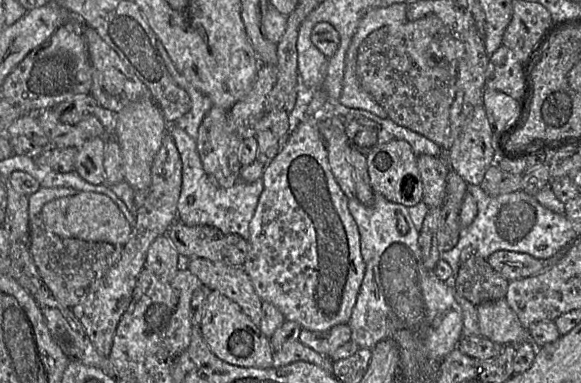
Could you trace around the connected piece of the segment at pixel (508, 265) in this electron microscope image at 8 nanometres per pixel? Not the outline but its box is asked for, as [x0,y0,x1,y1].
[486,248,565,281]

